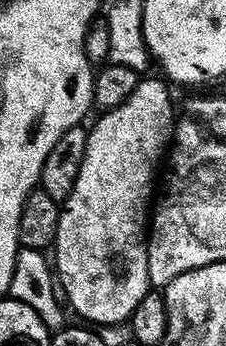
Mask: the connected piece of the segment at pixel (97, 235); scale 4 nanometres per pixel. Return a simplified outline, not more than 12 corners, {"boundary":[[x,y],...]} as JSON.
{"boundary":[[139,80],[90,126],[53,269],[95,327],[151,285],[149,210],[177,120]]}

